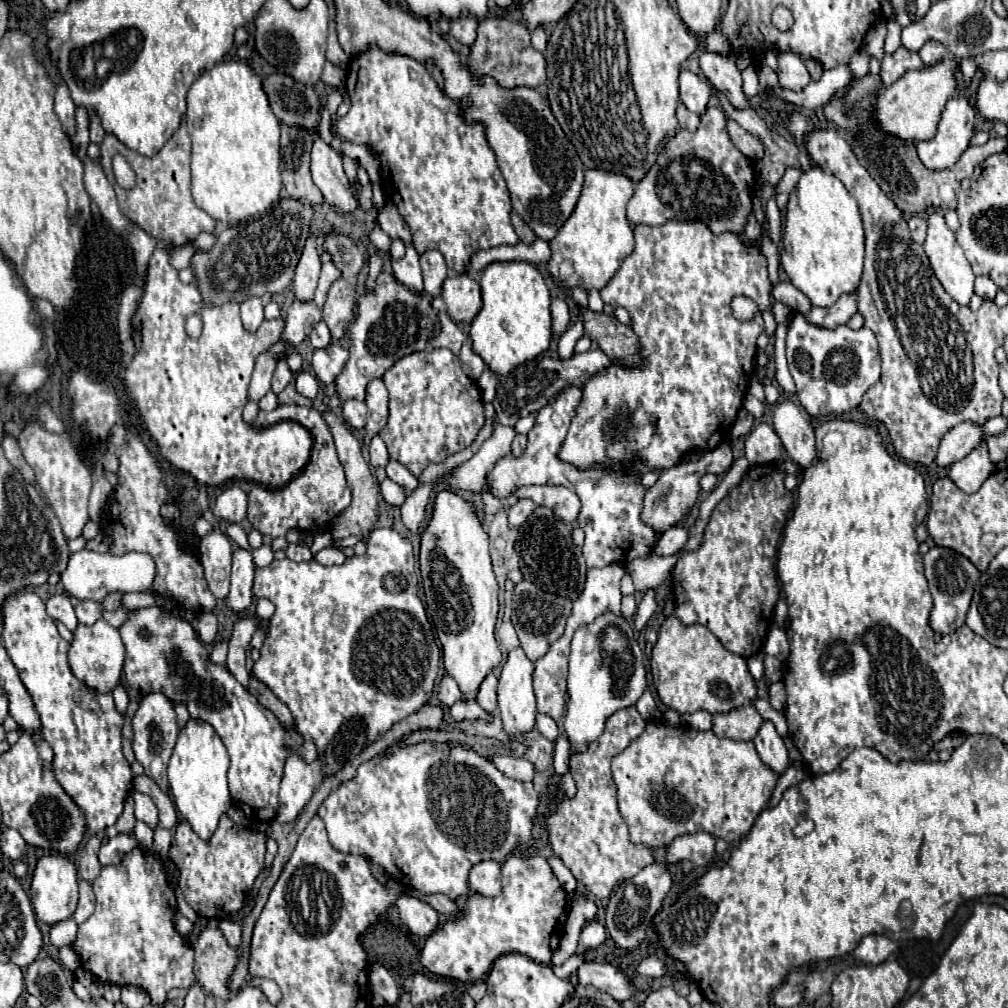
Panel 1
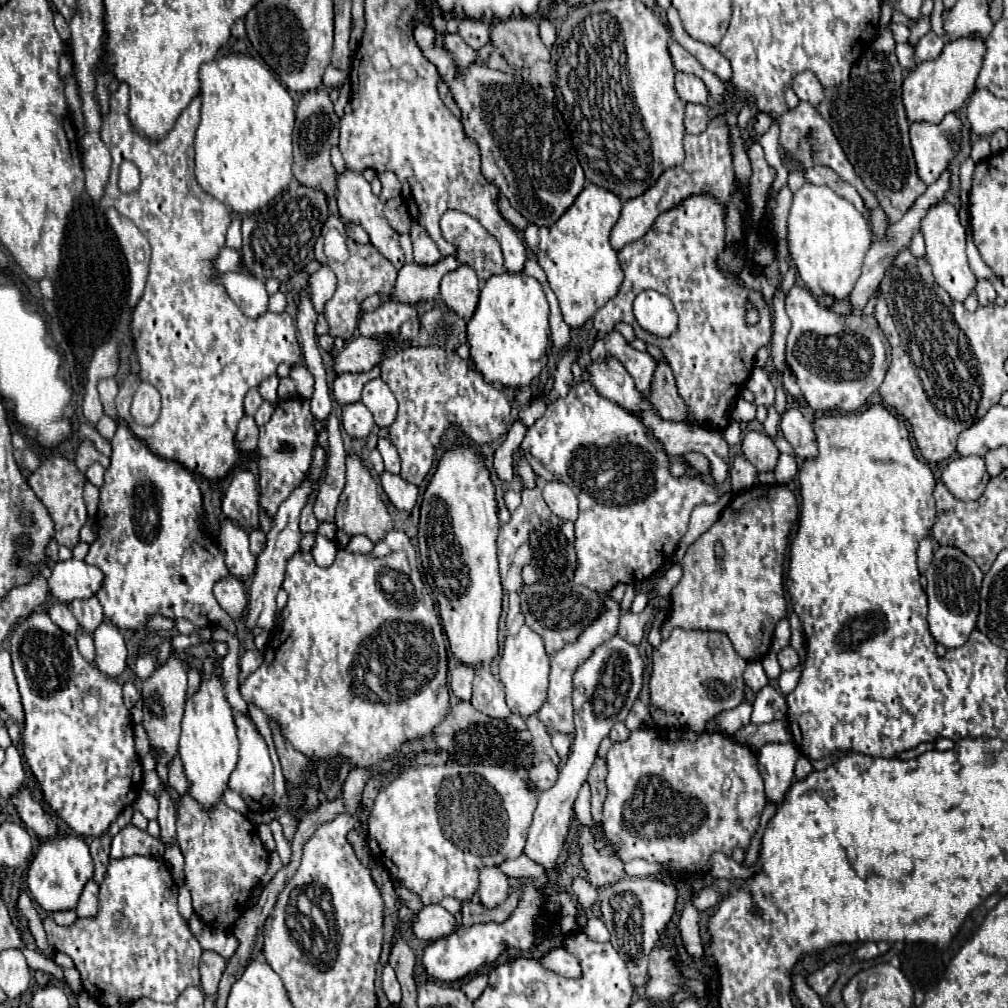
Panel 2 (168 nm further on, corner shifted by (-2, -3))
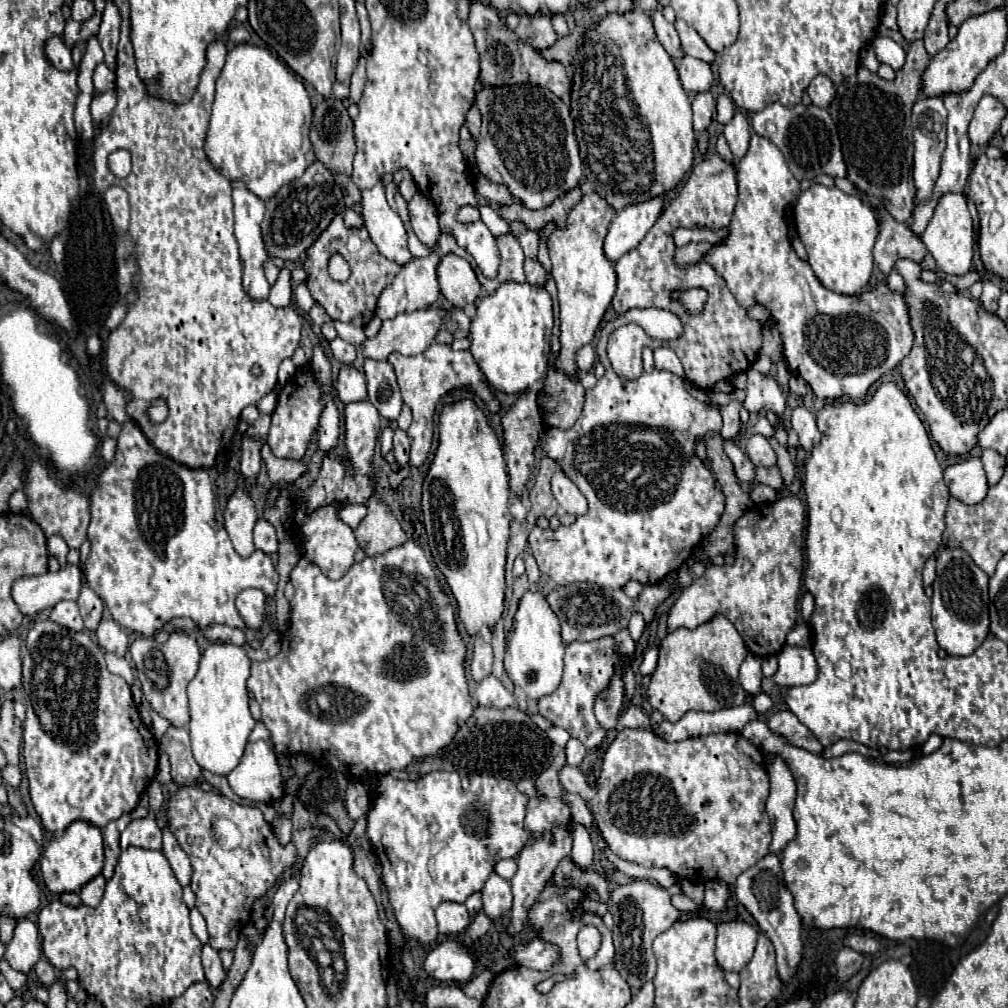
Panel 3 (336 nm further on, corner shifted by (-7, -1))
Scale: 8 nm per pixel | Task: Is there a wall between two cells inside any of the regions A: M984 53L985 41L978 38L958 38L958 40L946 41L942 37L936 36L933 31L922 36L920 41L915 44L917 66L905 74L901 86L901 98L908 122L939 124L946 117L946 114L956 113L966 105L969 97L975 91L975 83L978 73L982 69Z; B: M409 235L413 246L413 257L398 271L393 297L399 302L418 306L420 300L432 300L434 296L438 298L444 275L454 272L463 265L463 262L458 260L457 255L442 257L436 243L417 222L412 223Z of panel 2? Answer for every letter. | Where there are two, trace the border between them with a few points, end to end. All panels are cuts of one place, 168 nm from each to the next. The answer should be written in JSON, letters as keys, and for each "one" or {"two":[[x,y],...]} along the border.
{"A":{"two":[[946,41],[941,52],[936,57],[918,62]]},"B":{"two":[[443,257],[432,265],[419,265],[411,260]]}}

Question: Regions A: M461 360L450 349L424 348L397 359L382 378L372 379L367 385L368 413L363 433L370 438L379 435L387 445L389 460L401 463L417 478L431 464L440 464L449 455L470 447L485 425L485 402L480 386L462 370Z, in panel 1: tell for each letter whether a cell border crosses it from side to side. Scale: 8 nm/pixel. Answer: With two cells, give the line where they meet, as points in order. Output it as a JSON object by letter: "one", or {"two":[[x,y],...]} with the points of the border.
{"A":{"two":[[381,378],[388,393],[388,418],[378,431],[379,434]]}}

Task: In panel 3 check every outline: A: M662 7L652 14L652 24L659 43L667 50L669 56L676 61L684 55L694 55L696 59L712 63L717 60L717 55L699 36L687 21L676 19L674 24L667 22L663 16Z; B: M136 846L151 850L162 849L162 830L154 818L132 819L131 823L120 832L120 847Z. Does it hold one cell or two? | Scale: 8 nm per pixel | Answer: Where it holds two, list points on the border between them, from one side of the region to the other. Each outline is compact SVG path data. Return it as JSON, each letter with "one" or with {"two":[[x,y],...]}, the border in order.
{"A":{"two":[[674,24],[679,40],[683,55]]},"B":"one"}

